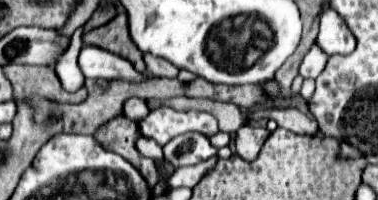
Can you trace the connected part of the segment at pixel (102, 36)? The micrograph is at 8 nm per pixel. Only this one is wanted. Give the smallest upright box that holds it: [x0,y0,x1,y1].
[93,18,145,74]

